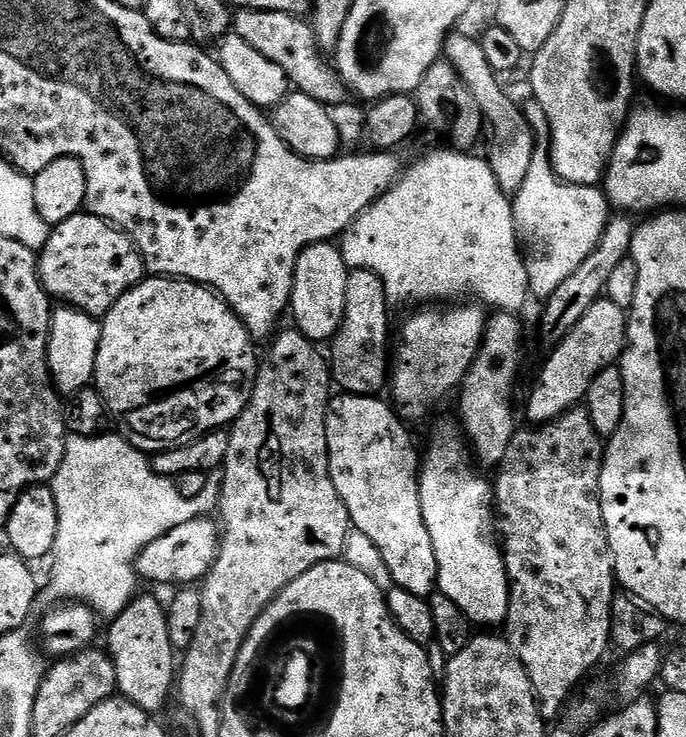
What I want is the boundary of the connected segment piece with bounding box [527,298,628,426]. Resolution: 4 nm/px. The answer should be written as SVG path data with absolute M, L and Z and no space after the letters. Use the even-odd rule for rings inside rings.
M601 298L582 314L578 326L561 344L551 349L552 354L544 364L532 393L528 396L528 421L532 426L549 424L564 412L577 407L587 397L590 382L603 368L611 368L621 359L628 334L628 316L625 309Z

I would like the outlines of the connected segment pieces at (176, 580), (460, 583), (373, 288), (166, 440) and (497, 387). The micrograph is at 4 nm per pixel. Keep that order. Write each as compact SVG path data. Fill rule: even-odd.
M197 518L191 520L174 530L170 530L170 534L150 542L150 546L143 548L140 552L140 557L136 559L137 573L144 580L145 578L148 579L152 584L192 586L197 582L203 581L216 560L217 550L220 549L217 521L208 519Z
M459 431L456 432L435 434L428 453L423 453L419 475L422 518L426 518L426 530L430 530L430 542L434 542L434 554L438 558L438 591L446 594L446 598L451 598L473 625L500 626L508 619L508 571L498 543L498 524L494 519L494 488L489 477L487 480L486 477L479 476L484 474L478 471L475 463L470 462L465 437Z
M351 269L346 282L346 310L342 326L329 351L333 383L347 395L376 396L388 382L390 372L390 305L384 283L372 271Z
M146 278L102 318L94 387L113 417L125 416L122 435L145 454L181 448L207 432L227 429L246 410L258 375L254 338L232 307L211 288L179 278Z
M492 314L484 325L484 337L478 354L458 389L460 424L470 445L471 455L481 469L499 469L506 450L515 438L518 425L512 413L512 391L520 376L520 351L524 348L524 328L516 314ZM496 315L496 316L492 316ZM464 427L464 428L463 428ZM484 467L484 468L483 468Z

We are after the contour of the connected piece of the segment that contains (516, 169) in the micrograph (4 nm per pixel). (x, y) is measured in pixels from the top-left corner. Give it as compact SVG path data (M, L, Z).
M454 32L448 37L444 51L445 59L448 59L459 76L467 84L467 88L474 95L478 108L484 115L485 139L488 140L488 148L484 158L494 172L499 186L505 194L514 194L521 188L529 173L530 162L536 151L534 136L528 128L525 116L520 112L517 104L506 94L499 82L501 80L486 60L485 51L479 39L470 38L459 32Z

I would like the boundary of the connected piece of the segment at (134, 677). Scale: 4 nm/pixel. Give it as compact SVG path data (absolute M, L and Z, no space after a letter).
M137 595L128 608L122 610L117 620L111 621L108 628L108 645L106 651L112 657L116 671L116 690L123 699L134 702L142 710L153 714L160 711L168 704L168 695L173 695L174 681L178 676L178 652L170 642L168 629L168 613L163 603L159 604L152 596Z

